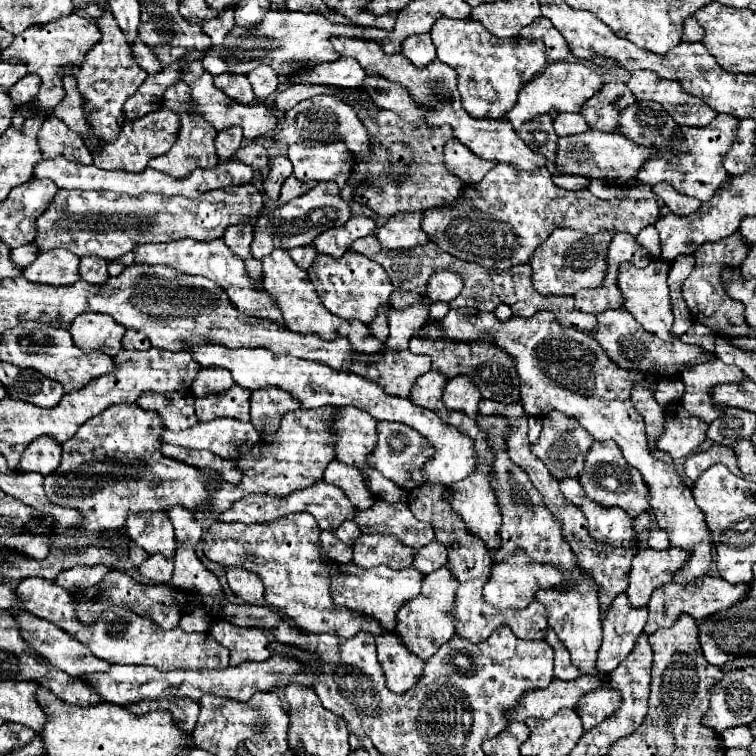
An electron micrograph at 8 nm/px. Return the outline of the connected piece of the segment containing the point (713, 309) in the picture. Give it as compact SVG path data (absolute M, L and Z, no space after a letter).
M735 231L731 237L727 239L721 239L717 243L703 243L695 253L695 269L689 273L689 277L685 279L683 287L681 287L681 295L691 311L691 317L693 321L697 323L703 323L707 325L709 329L725 329L729 331L731 335L739 337L741 333L745 335L749 329L749 325L745 323L745 317L743 317L743 305L739 301L733 301L727 291L721 287L719 283L719 275L723 273L725 265L727 267L739 267L743 263L743 259L747 257L747 245L745 241L739 239L739 231Z

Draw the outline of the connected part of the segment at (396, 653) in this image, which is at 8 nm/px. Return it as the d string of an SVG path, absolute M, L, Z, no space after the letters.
M383 633L375 637L377 659L385 671L387 687L395 693L405 693L421 679L423 665L419 657L411 655L393 633Z

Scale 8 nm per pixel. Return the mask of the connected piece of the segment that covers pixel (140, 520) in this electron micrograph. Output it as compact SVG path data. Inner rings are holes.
M135 513L135 517L127 517L125 529L129 539L149 555L161 553L167 559L175 557L175 535L167 513Z

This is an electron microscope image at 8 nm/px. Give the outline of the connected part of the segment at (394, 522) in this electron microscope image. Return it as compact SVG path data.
M375 501L373 507L355 513L353 523L361 529L361 533L395 535L399 541L413 549L429 545L435 537L431 525L415 519L407 503L389 505L385 501Z

